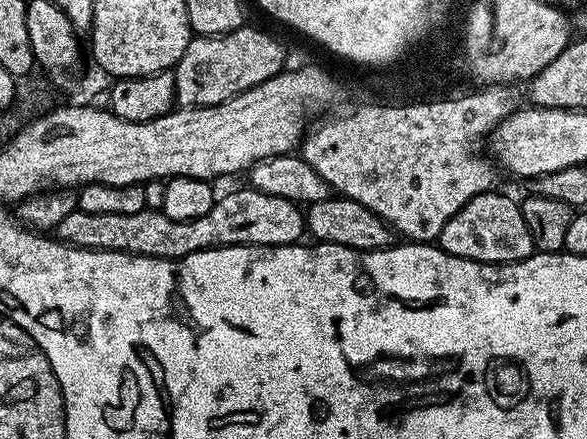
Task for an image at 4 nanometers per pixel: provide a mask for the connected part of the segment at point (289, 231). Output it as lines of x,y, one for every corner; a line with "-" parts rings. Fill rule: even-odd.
242,186
225,197
214,199
211,210
203,218
172,220
160,210
139,214
87,214
72,212
59,222
56,239
73,248
90,248
108,252
130,252
133,256
154,256
160,260
182,260
187,254
208,248
230,248
236,244
262,244
272,248
278,244
295,244
306,235
305,212
287,198
263,194

